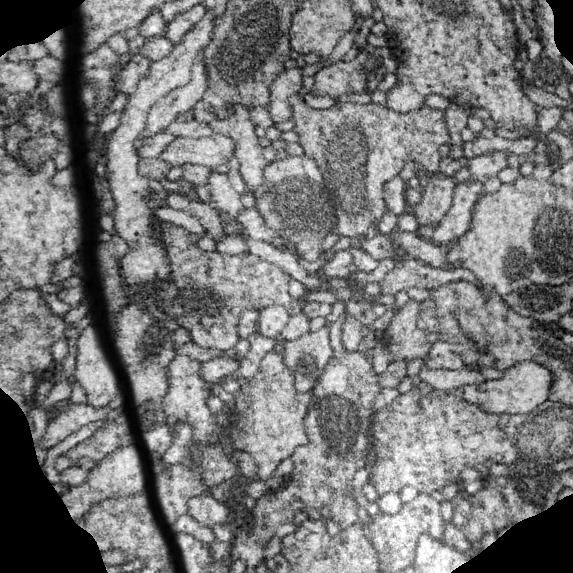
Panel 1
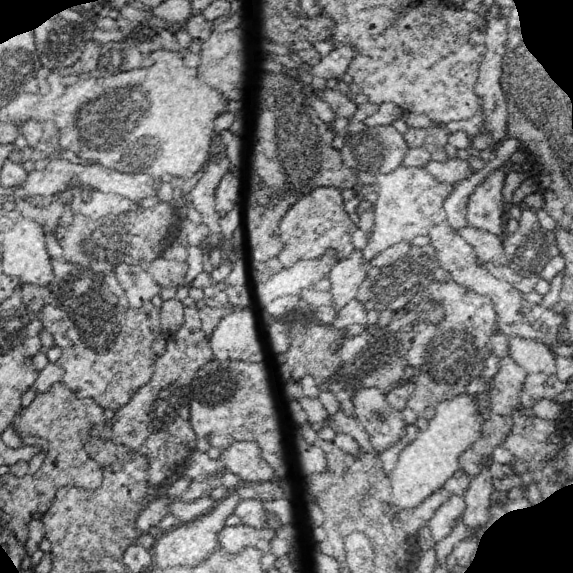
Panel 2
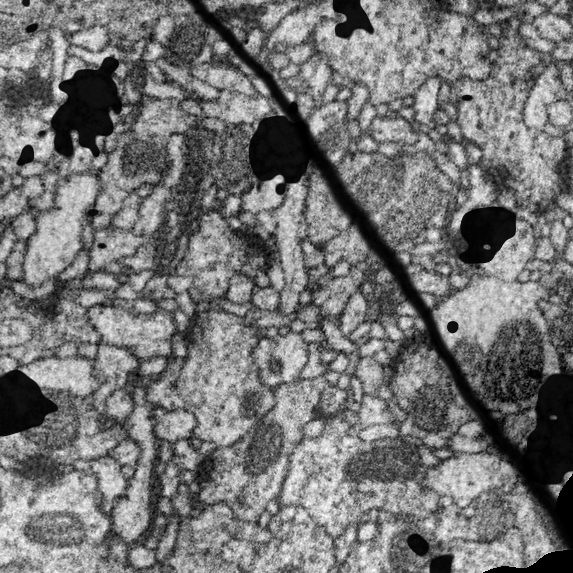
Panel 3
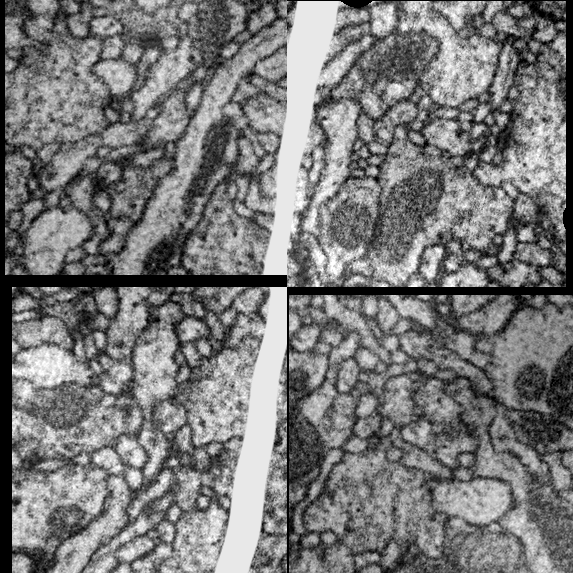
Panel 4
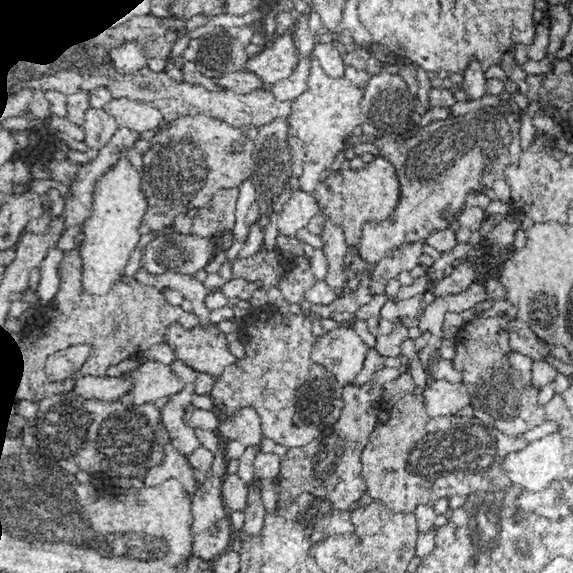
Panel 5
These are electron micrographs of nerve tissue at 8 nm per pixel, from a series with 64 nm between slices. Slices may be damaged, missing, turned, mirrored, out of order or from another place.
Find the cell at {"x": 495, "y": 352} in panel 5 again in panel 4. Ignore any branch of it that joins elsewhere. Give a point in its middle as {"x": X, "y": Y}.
{"x": 453, "y": 439}

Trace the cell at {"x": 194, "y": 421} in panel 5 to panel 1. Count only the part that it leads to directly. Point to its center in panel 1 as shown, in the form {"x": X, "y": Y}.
{"x": 157, "y": 441}

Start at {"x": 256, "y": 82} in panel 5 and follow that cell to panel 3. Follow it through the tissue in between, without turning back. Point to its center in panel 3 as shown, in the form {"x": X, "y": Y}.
{"x": 221, "y": 76}

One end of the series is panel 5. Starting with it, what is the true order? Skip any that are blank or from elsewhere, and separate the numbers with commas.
5, 2, 3, 4, 1

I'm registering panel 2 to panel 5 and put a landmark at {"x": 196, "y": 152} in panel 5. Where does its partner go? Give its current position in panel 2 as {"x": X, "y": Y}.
{"x": 456, "y": 330}

